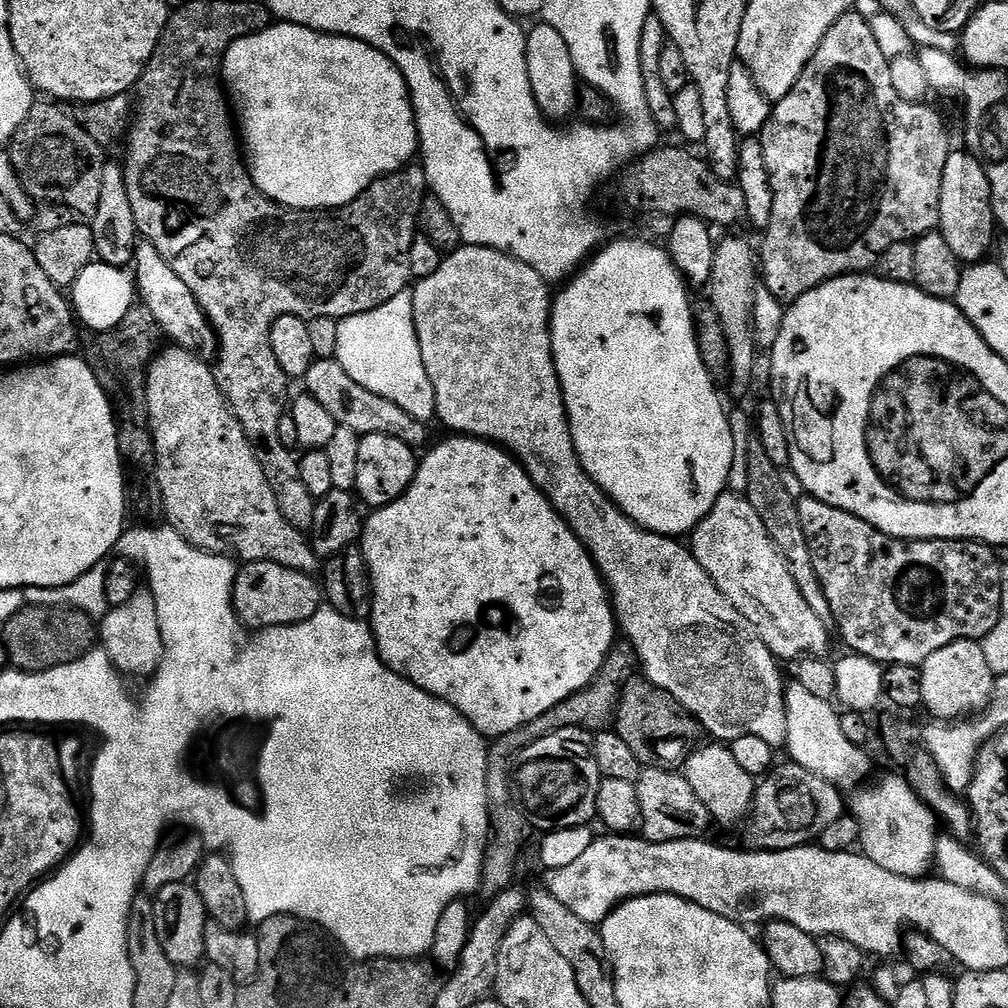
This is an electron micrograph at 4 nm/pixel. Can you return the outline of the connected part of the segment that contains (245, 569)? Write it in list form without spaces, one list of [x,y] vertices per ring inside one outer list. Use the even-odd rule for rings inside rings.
[[[273,560],[245,563],[239,569],[232,592],[232,605],[237,619],[252,630],[286,626],[313,619],[317,615],[318,588],[308,580],[311,579],[305,573],[276,564]]]

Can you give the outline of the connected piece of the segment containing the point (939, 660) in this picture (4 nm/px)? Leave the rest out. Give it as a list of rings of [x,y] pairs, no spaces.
[[[959,640],[934,650],[924,664],[919,665],[922,682],[922,708],[940,722],[956,722],[977,711],[976,704],[988,704],[992,694],[994,673],[986,662],[984,645],[979,640]]]

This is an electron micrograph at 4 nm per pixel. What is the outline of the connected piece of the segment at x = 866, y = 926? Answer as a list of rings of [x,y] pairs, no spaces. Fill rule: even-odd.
[[[604,834],[601,840],[600,837],[593,839],[586,854],[581,854],[572,865],[562,866],[562,870],[551,873],[552,896],[558,898],[558,902],[570,910],[570,914],[578,914],[582,922],[593,926],[603,924],[604,919],[625,900],[639,896],[677,896],[738,925],[743,925],[744,919],[780,921],[815,938],[839,936],[861,952],[873,952],[876,956],[892,956],[896,948],[898,952],[902,944],[900,927],[905,920],[913,924],[913,929],[926,933],[968,972],[995,972],[1005,967],[1004,912],[996,905],[999,903],[989,896],[967,892],[945,880],[890,874],[888,870],[882,870],[882,866],[874,866],[870,858],[855,851],[828,852],[819,846],[791,848],[781,852],[723,852],[715,848],[708,838],[652,843],[643,838],[635,840],[634,837],[632,834]]]

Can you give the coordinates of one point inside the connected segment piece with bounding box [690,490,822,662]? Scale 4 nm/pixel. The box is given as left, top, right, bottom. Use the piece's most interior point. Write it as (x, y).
(730, 543)

